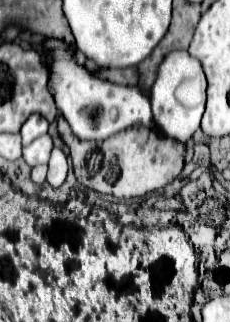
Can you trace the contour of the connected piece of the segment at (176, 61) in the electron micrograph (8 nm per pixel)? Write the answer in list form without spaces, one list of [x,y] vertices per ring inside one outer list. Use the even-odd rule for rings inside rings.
[[[171,51],[165,61],[159,65],[157,79],[151,87],[151,105],[153,119],[157,127],[171,139],[187,141],[201,123],[201,115],[205,111],[207,80],[201,63],[195,57],[189,57],[187,51]]]

